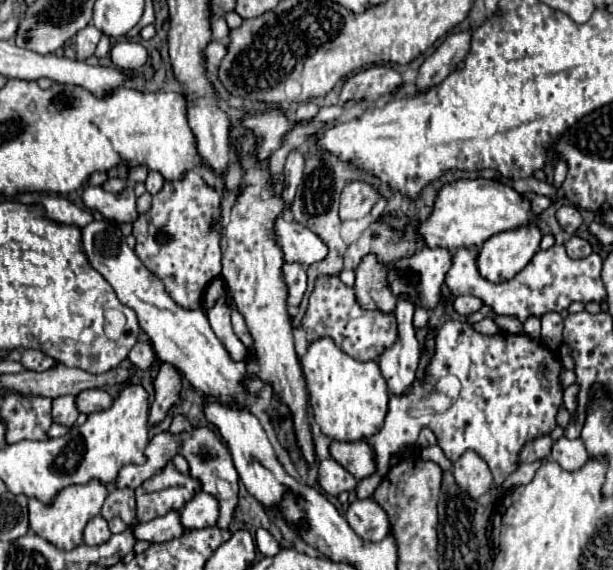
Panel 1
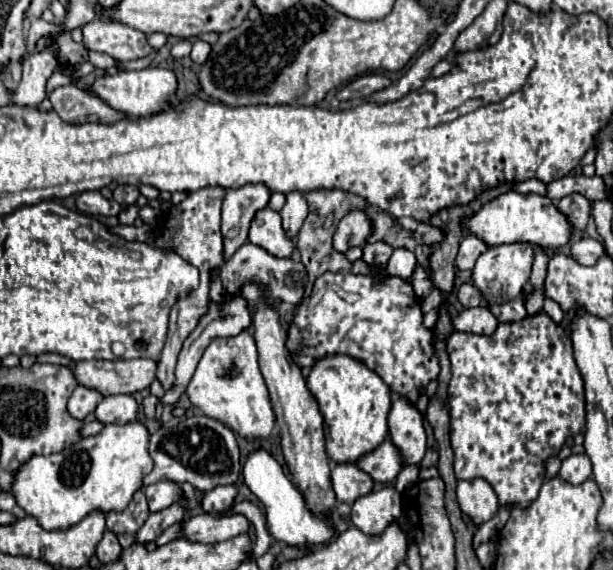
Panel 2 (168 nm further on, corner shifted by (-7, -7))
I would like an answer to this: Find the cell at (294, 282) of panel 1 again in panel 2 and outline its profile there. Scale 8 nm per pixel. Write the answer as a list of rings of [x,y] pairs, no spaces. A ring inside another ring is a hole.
[[[246,243],[242,245],[220,269],[220,279],[222,279],[222,285],[226,289],[226,293],[238,293],[240,287],[248,281],[254,281],[254,283],[260,283],[266,287],[266,295],[270,299],[280,299],[284,303],[292,303],[292,305],[298,305],[302,299],[304,299],[304,293],[306,293],[306,285],[308,285],[308,273],[306,273],[306,267],[302,263],[294,263],[290,259],[278,259],[278,257],[272,257],[270,253],[266,253],[264,249],[252,245],[252,243]]]

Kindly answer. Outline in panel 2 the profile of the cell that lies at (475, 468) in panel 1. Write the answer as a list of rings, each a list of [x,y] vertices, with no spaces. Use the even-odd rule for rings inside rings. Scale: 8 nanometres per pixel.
[[[478,477],[478,479],[470,479],[470,481],[458,481],[458,503],[460,509],[470,515],[476,523],[484,523],[488,519],[492,519],[492,515],[498,509],[498,497],[492,489],[492,485]]]

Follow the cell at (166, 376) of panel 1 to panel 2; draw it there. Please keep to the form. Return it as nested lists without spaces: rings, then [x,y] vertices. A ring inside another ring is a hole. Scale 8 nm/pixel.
[[[234,295],[234,297],[230,297],[224,305],[214,305],[214,303],[212,303],[208,315],[204,315],[204,317],[200,319],[200,325],[198,325],[198,327],[196,327],[196,329],[186,337],[184,347],[182,347],[182,353],[178,355],[176,381],[174,381],[172,389],[168,389],[168,391],[164,393],[164,397],[160,399],[160,403],[162,403],[162,405],[176,405],[176,403],[178,403],[180,395],[184,395],[188,383],[190,383],[192,377],[194,377],[194,371],[196,371],[198,359],[202,357],[204,349],[210,345],[210,341],[212,341],[214,337],[236,337],[236,335],[244,333],[244,329],[248,329],[248,325],[252,325],[250,309],[248,309],[248,305],[246,305],[246,301],[244,301],[242,297]]]

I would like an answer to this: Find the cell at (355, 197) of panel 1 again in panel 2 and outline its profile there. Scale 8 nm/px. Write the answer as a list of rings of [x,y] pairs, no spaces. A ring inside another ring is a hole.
[[[352,211],[342,217],[334,233],[334,249],[346,253],[350,247],[362,247],[372,229],[372,221],[364,211]]]

